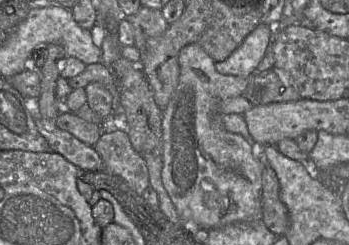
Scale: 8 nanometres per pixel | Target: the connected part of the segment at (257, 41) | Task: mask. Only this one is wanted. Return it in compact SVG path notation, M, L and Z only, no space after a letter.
M260 23L226 60L215 62L216 70L222 75L250 77L263 59L273 34L273 26Z

